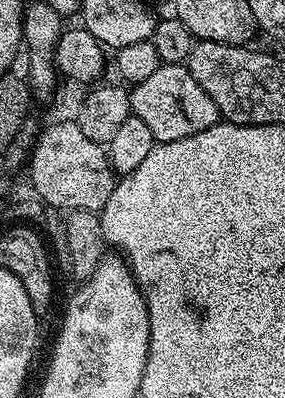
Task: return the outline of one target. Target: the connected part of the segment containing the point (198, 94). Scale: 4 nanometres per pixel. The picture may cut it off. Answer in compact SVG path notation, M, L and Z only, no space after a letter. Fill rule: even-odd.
M162 64L156 74L148 77L148 82L140 82L129 89L130 111L136 118L144 118L148 122L148 130L152 130L155 141L176 142L176 138L188 138L192 134L200 134L200 130L208 130L219 123L216 102L196 86L192 74L185 64Z

